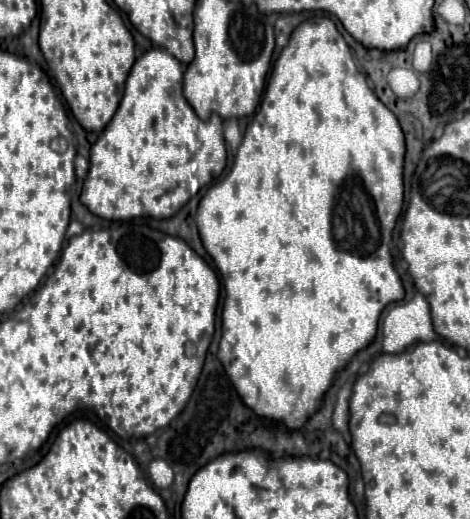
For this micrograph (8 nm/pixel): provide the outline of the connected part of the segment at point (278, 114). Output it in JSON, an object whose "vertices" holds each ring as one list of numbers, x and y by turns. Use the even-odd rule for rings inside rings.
{"vertices":[[312,17,300,23,292,31,288,45,280,51,274,63,264,97,250,125,246,127,244,139,238,147,230,173,204,193,198,211,194,215,200,239,208,255,212,257,216,269,220,271,226,293,222,305,222,339,220,339,218,359,222,361,242,401,258,415,286,423,290,429,298,429,318,409,322,395,330,387,336,369,342,367,356,351,360,351,374,339,382,309,390,301,398,301,404,297,404,287,392,265,392,255,390,255,392,229,402,211,402,201,404,201,404,185,402,185,404,151,406,151,404,133,398,125,396,115,368,87,364,73,358,71,350,47,336,29,334,21,330,17]]}

